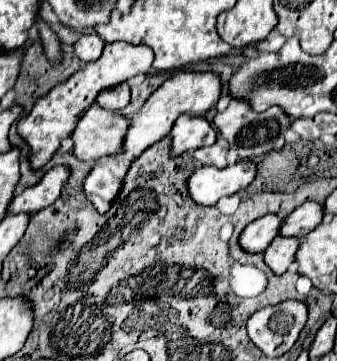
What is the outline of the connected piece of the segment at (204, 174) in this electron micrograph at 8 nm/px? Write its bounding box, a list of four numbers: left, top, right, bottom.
[187,162,255,206]

